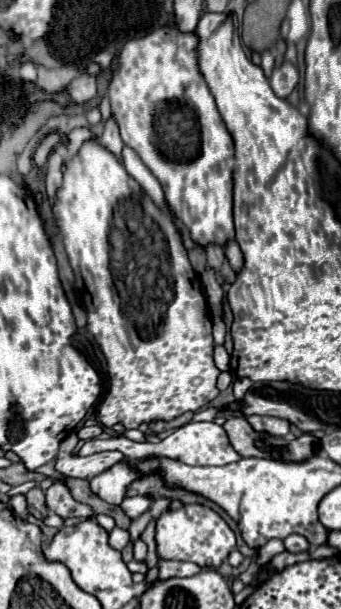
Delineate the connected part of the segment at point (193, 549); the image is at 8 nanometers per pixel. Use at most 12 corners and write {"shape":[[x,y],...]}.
{"shape":[[210,507],[156,521],[160,559],[218,569],[234,531]]}

